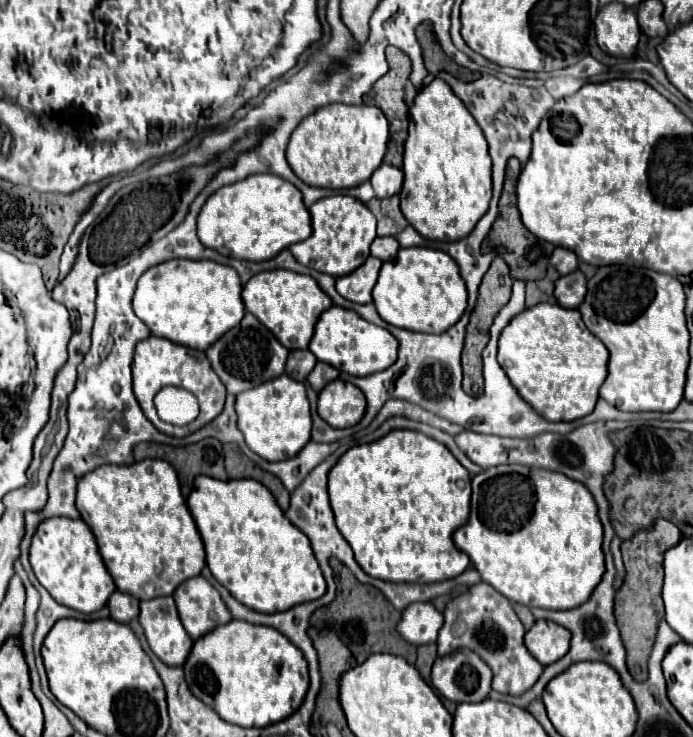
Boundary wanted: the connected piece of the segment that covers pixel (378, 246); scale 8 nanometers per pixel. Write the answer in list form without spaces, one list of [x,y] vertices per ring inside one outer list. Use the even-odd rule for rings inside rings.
[[[375,237],[371,243],[371,255],[381,261],[395,259],[397,251],[399,251],[399,243],[395,237]]]

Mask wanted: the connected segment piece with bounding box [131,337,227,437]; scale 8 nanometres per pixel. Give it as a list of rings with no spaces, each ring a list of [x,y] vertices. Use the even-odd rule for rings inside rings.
[[[147,337],[147,341],[143,339],[137,345],[131,369],[133,369],[133,391],[135,391],[135,397],[137,397],[143,413],[145,413],[145,417],[161,433],[167,433],[167,435],[173,435],[173,437],[185,437],[185,435],[201,429],[209,421],[213,421],[223,411],[223,403],[225,403],[225,393],[227,391],[225,391],[225,385],[221,383],[221,379],[217,377],[217,373],[211,369],[209,359],[207,359],[207,355],[203,351],[189,349],[189,347],[183,347],[179,343],[171,343],[165,337]],[[165,385],[183,387],[183,389],[191,391],[197,397],[197,401],[199,401],[199,417],[195,421],[191,421],[189,425],[179,427],[179,425],[169,425],[169,423],[165,423],[165,421],[161,421],[157,417],[157,411],[155,411],[155,405],[153,405],[153,397]]]

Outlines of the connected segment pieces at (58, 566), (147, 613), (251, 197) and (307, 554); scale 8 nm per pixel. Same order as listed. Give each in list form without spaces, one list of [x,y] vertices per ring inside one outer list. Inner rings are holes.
[[[43,519],[31,539],[29,563],[39,583],[51,593],[57,603],[83,613],[101,609],[107,603],[109,595],[115,591],[115,583],[103,565],[95,537],[87,523],[83,523],[81,519]]]
[[[155,597],[141,601],[139,623],[145,631],[151,651],[169,665],[181,665],[191,647],[193,639],[187,635],[179,623],[179,615],[173,603],[173,597]]]
[[[261,173],[217,189],[197,217],[197,235],[203,245],[221,255],[245,261],[267,261],[289,245],[305,241],[311,235],[311,217],[295,185],[277,175]]]
[[[199,475],[199,479],[195,479],[195,487],[187,499],[187,505],[195,519],[199,535],[205,543],[207,567],[209,567],[211,575],[239,603],[243,603],[255,611],[261,611],[261,613],[277,613],[277,611],[287,611],[289,607],[293,607],[297,603],[319,599],[327,591],[323,573],[313,557],[307,535],[303,531],[299,531],[283,515],[275,497],[259,481],[255,481],[255,479],[219,481],[219,479],[207,479],[205,475]]]

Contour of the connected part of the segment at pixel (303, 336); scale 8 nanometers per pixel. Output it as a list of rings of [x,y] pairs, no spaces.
[[[273,269],[253,275],[243,287],[245,309],[251,311],[287,349],[305,349],[313,337],[313,327],[319,315],[333,305],[333,301],[321,291],[313,277],[293,273],[287,269]]]

